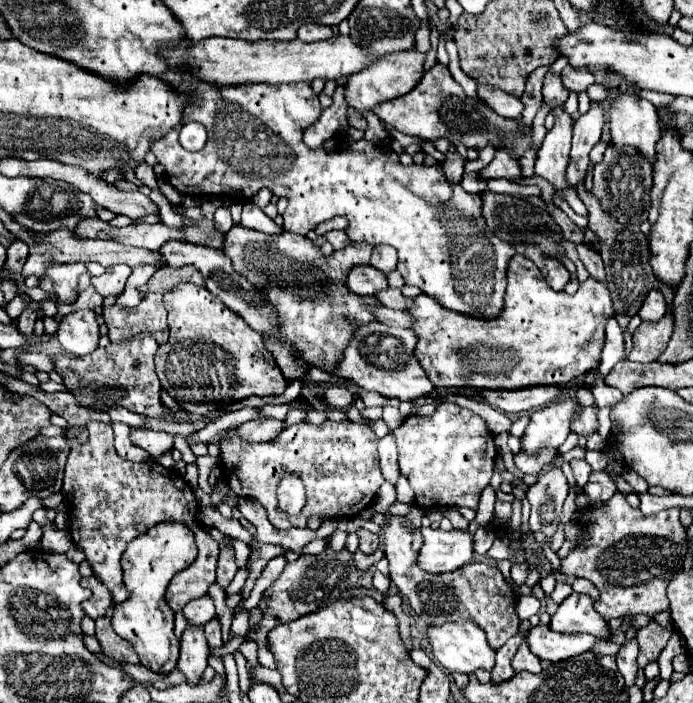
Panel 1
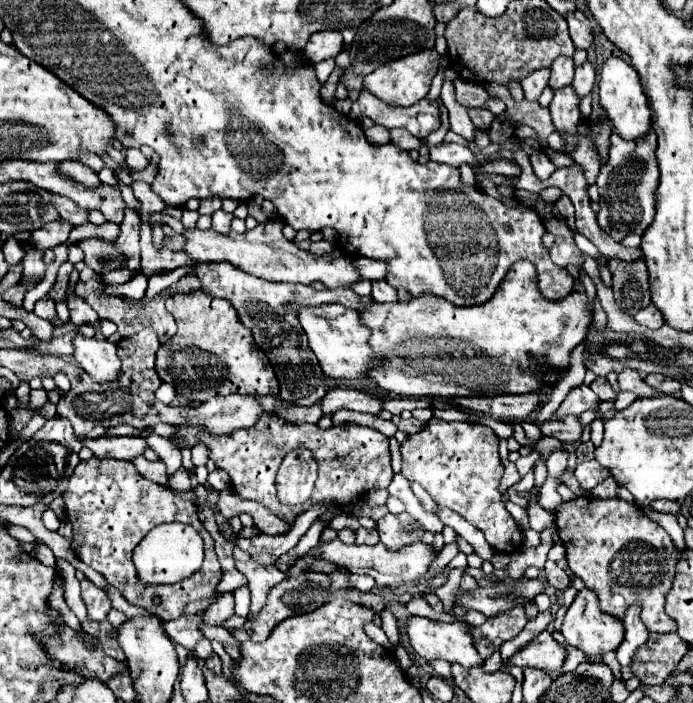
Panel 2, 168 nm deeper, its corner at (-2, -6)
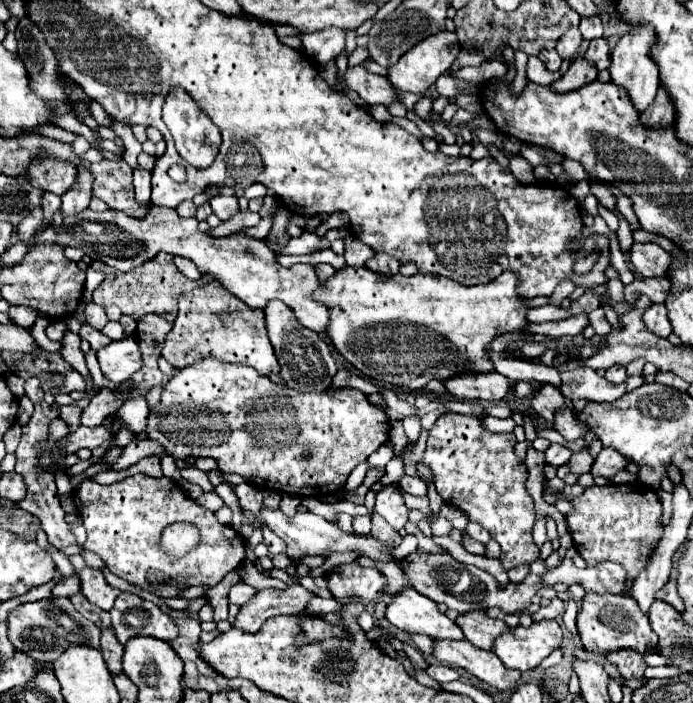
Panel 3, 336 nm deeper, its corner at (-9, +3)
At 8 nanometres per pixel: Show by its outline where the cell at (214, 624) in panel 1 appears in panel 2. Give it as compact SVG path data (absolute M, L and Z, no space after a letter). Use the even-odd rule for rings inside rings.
M220 592L214 602L206 608L204 622L208 626L222 626L230 616L234 616L234 594L232 592Z

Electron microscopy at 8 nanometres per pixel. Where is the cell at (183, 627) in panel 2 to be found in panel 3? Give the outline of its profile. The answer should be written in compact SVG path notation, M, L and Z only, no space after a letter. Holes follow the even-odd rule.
M121 593L111 607L111 625L115 637L125 645L131 637L155 637L171 641L177 637L177 625L155 603L133 593Z

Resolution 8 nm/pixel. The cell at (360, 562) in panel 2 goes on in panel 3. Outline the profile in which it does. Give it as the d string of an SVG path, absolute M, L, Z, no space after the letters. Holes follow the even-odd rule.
M261 507L261 513L259 515L253 515L249 511L243 511L249 519L249 523L253 525L253 529L261 529L261 527L269 527L275 535L279 535L287 547L289 547L289 553L291 555L297 555L297 551L303 555L303 553L309 553L309 555L317 555L321 553L323 549L331 549L331 551L345 551L345 549L361 549L367 557L375 559L375 561L391 561L391 555L389 551L393 547L377 541L375 537L361 537L361 535L355 535L355 533L343 533L339 529L339 525L333 525L329 521L325 521L323 517L315 515L315 513L297 513L295 517L287 517L281 513L281 509L269 509L269 507Z

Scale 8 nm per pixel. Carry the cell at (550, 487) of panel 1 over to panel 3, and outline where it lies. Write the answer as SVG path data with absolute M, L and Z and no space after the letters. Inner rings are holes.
M563 405L563 409L555 411L555 431L561 433L569 441L583 437L583 429L579 429L579 425L575 425L575 415L569 405Z

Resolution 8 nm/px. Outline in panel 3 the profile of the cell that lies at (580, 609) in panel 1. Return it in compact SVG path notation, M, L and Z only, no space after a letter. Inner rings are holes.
M587 593L583 599L583 607L577 615L577 627L579 627L579 637L583 641L583 647L593 653L607 653L619 649L635 649L639 653L657 651L657 637L649 625L647 613L639 609L637 601L631 595Z

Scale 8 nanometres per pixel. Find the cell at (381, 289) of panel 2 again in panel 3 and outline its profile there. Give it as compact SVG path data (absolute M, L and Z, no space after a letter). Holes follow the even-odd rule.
M375 253L371 259L365 261L365 265L375 271L375 273L383 273L383 275L395 275L399 273L399 261L395 261L395 257L387 255L387 253Z

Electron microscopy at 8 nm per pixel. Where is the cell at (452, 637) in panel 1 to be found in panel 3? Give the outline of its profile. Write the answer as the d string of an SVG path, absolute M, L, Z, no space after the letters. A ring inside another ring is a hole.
M405 587L389 601L385 619L407 633L423 633L431 639L463 639L461 629L437 609L437 603L411 587Z

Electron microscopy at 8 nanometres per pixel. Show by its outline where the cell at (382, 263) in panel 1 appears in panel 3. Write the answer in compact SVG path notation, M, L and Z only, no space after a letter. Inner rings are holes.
M345 239L345 253L343 253L343 257L345 257L347 265L351 265L351 267L365 265L365 261L369 257L373 257L373 255L375 255L375 251L371 247L367 247L363 241L359 241L359 239L347 241Z

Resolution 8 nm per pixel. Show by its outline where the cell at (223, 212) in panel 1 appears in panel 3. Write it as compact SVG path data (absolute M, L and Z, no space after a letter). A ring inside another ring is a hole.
M217 195L217 197L213 197L213 199L211 199L211 207L213 207L213 213L215 213L221 221L231 219L231 217L239 211L237 197L227 197L227 195Z

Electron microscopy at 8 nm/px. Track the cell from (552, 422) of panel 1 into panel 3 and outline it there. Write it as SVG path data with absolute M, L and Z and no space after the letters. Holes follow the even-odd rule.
M577 367L573 371L565 371L561 373L561 393L569 399L587 399L587 401L615 401L619 397L625 395L625 383L621 385L613 385L609 383L603 375L599 375L597 371L589 369L589 367Z

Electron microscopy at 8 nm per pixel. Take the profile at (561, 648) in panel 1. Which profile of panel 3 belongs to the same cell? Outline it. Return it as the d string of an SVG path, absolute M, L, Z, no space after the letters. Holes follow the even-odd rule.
M537 621L531 627L513 627L493 641L493 653L507 669L535 669L563 641L557 621Z

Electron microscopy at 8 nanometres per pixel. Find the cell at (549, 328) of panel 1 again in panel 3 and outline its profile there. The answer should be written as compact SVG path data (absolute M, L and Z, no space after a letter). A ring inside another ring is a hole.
M341 267L333 277L323 281L313 293L313 301L329 309L329 323L325 333L335 349L355 365L365 377L377 383L391 383L395 387L407 387L411 391L421 391L429 379L451 377L451 373L471 371L493 371L491 361L487 359L487 347L501 333L521 333L527 323L523 299L517 297L515 289L519 279L515 273L501 273L497 279L485 285L461 285L453 279L441 275L417 273L413 277L381 275L367 267Z

